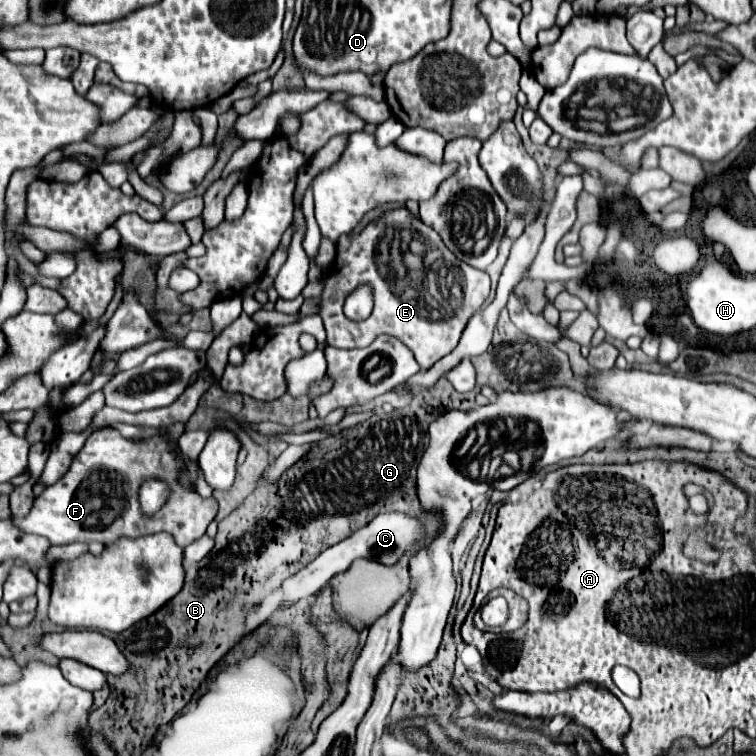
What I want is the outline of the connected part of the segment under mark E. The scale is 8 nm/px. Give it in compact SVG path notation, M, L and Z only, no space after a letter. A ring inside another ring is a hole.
M399 207L367 223L361 233L343 233L337 239L337 257L325 277L319 315L325 323L327 345L331 347L365 347L377 335L389 333L399 337L415 353L421 369L431 369L457 347L467 321L489 297L489 287L491 283L485 271L457 259L431 227L413 217L405 207ZM421 247L439 249L439 259L427 257ZM415 249L419 249L417 253L421 253L423 259L419 259L419 255L417 259L407 257ZM415 265L421 265L421 269L415 269ZM359 283L373 285L375 307L365 321L351 321L343 313L343 301Z

